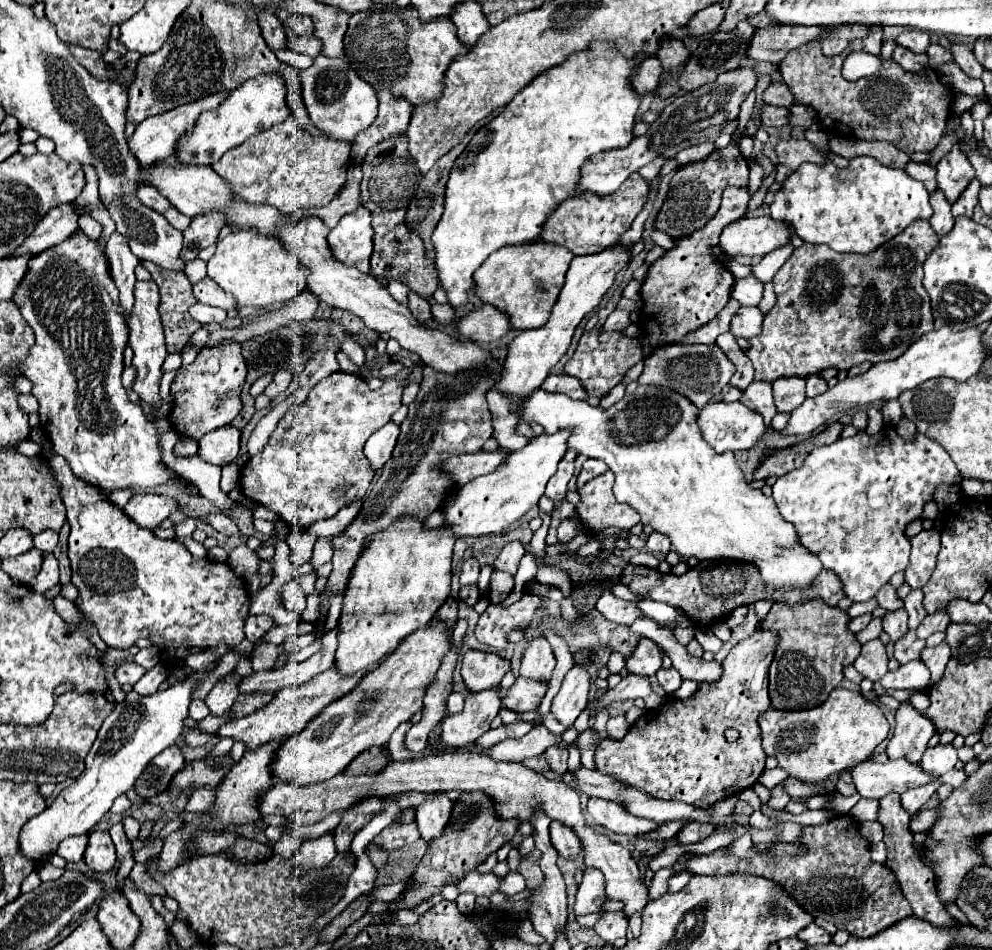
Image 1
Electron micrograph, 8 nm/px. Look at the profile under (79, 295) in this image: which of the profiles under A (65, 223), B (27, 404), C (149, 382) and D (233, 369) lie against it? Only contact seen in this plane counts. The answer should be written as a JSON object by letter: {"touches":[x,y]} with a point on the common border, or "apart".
{"A":{"touches":[56,243]},"B":{"touches":[37,401]},"C":{"touches":[128,332]},"D":{"touches":[169,421]}}

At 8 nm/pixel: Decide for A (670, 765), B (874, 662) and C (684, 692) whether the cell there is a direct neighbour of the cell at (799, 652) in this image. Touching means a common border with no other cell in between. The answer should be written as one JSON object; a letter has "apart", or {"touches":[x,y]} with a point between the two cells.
{"A":{"touches":[772,659]},"B":{"touches":[858,655]},"C":"apart"}

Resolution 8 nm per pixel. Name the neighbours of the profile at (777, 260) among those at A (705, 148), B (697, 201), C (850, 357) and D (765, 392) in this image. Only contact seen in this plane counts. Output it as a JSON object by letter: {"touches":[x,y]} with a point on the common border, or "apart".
{"A":"apart","B":"apart","C":{"touches":[782,265]},"D":"apart"}

